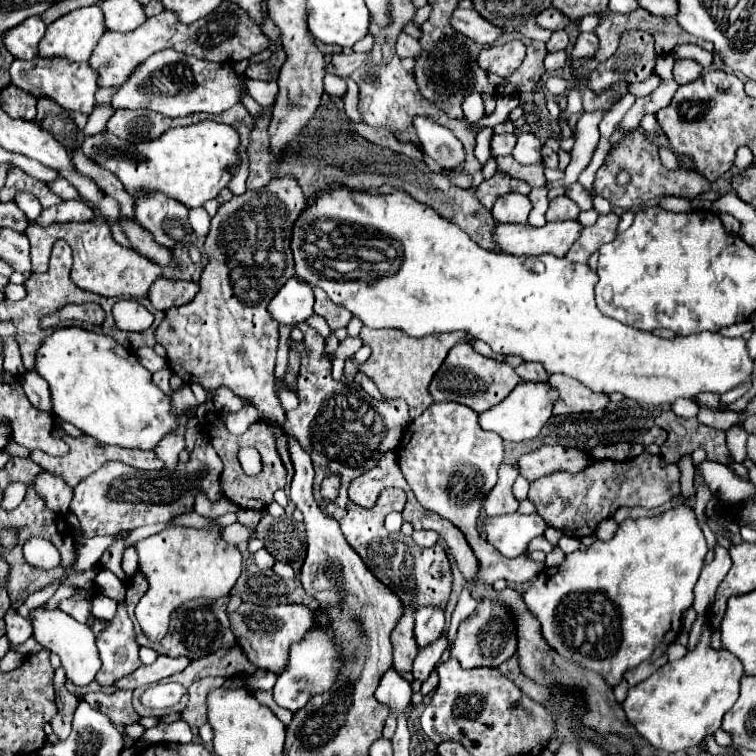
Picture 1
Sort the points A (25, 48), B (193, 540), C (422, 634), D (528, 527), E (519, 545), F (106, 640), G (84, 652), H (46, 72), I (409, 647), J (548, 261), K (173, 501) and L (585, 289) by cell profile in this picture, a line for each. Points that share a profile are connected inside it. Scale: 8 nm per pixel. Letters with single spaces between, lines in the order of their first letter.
A
B
C
D E
F
G
H
I
J L
K

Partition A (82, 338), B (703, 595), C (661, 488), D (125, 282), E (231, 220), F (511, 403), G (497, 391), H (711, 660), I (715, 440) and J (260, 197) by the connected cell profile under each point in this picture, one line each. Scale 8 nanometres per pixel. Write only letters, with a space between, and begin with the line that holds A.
A
B
C
D
E J
F
G
H
I

